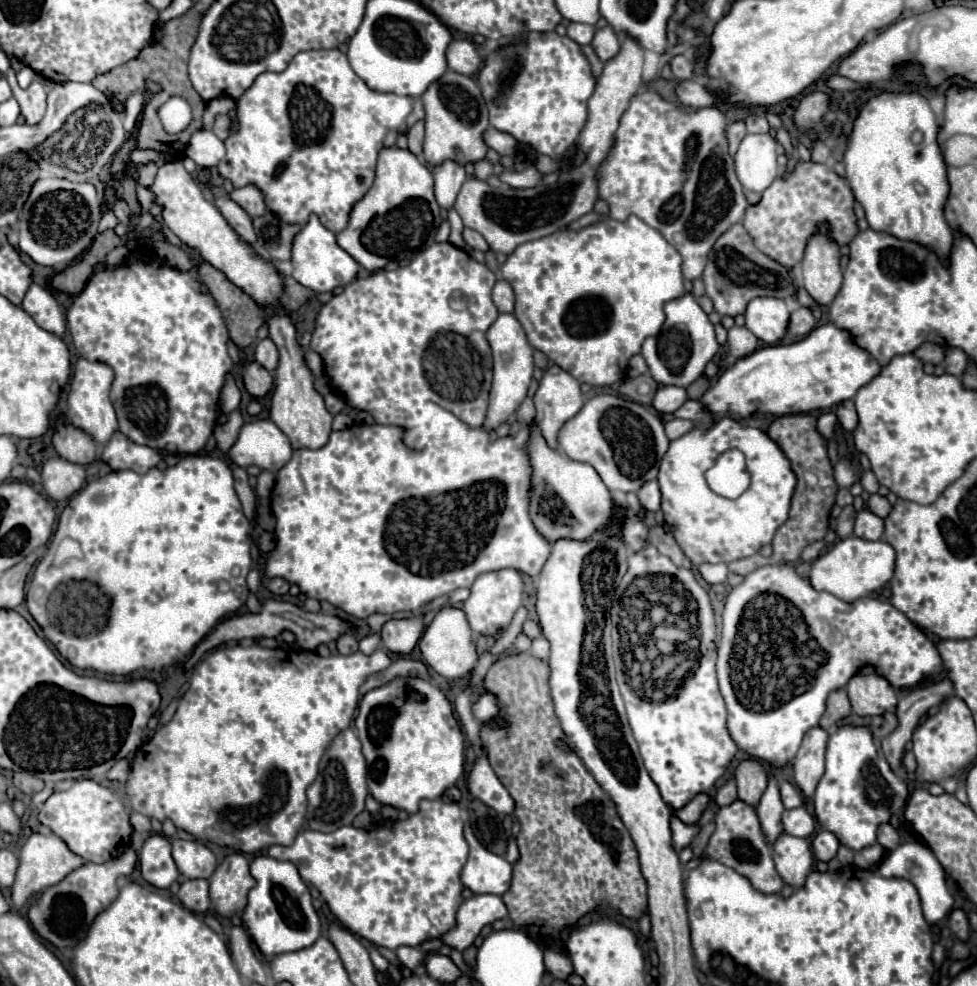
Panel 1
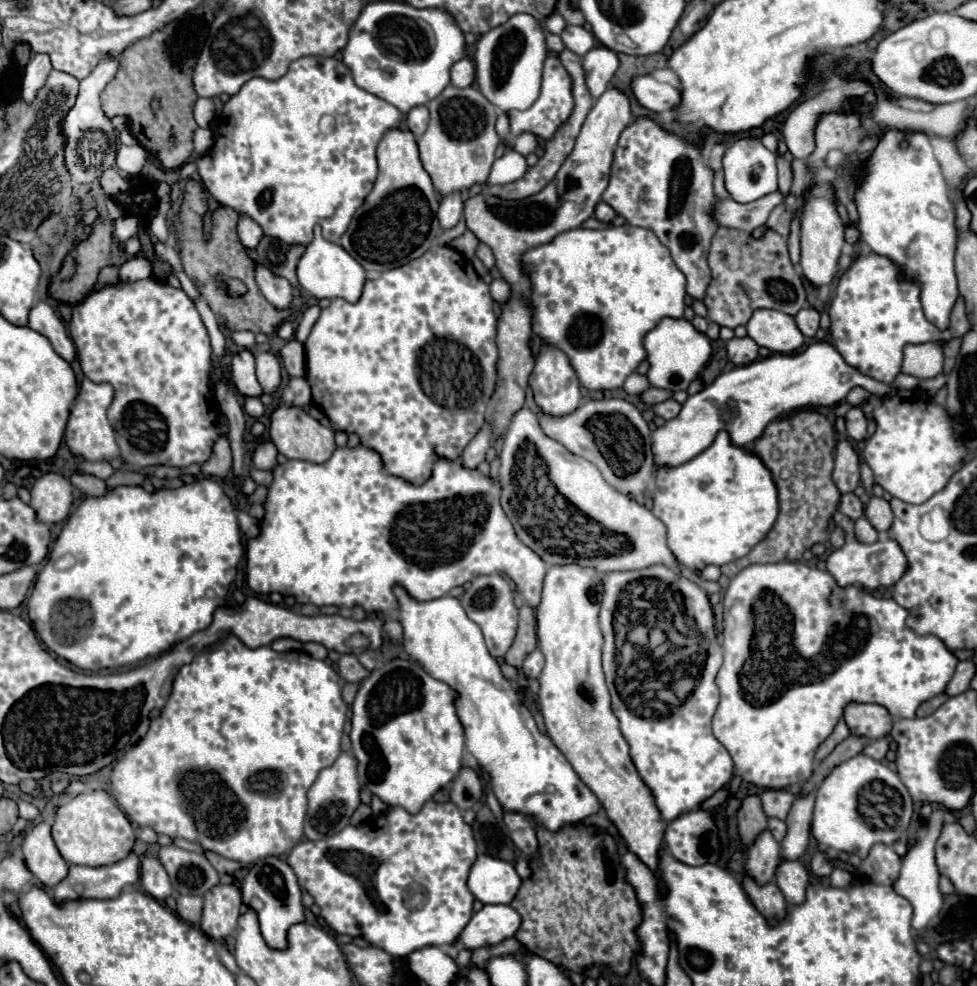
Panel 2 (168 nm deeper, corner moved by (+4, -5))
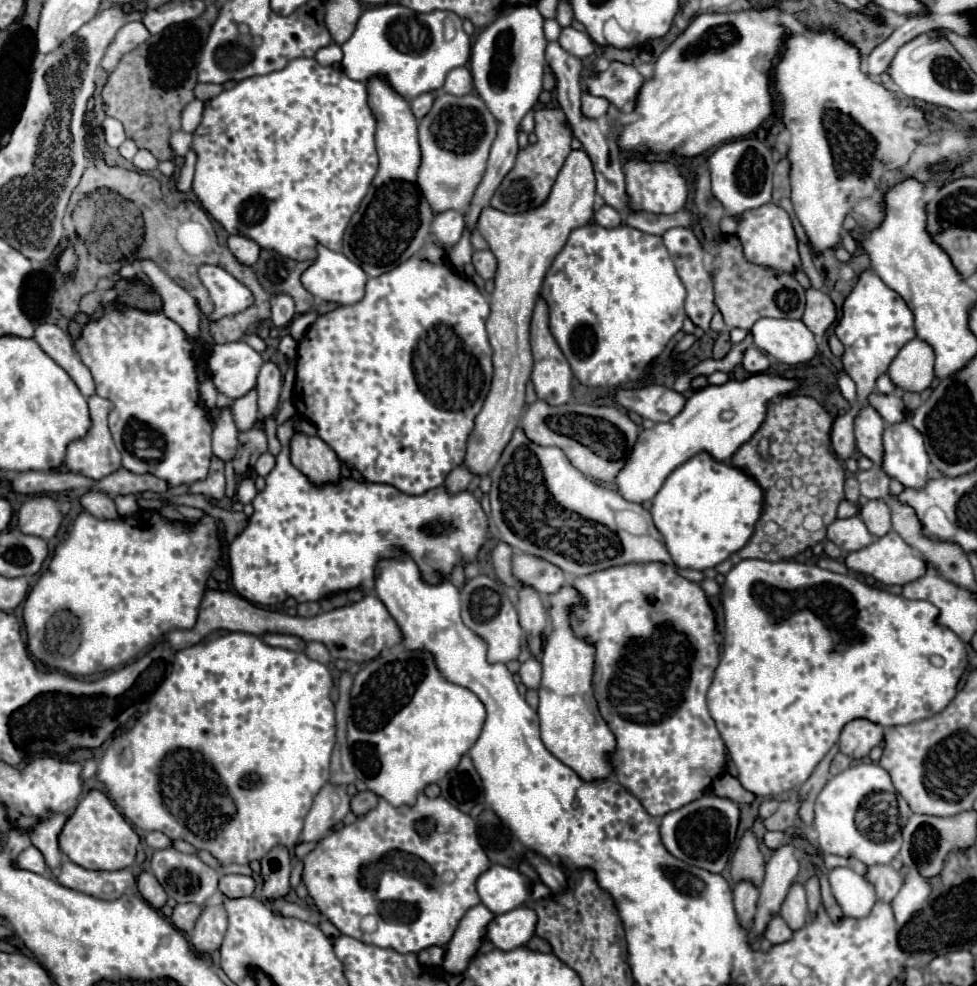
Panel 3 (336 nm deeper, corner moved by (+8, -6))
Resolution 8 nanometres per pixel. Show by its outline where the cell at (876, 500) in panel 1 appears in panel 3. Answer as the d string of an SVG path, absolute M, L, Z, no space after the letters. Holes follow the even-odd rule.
M873 499L861 505L859 517L875 537L883 537L891 531L891 509L883 499Z

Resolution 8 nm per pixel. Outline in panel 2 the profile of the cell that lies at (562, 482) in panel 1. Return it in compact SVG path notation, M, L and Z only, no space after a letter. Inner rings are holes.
M521 408L513 416L499 460L503 510L519 540L541 556L545 564L579 564L597 572L665 564L679 572L679 562L667 546L665 524L635 498L611 488L595 464L547 438L539 428L537 414L529 408ZM565 500L571 508L565 508Z

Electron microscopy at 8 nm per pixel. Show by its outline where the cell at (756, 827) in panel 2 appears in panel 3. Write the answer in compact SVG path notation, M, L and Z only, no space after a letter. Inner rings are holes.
M747 829L731 859L731 877L735 883L747 879L759 887L763 881L763 869L765 859L763 853L759 851L759 839L751 829Z

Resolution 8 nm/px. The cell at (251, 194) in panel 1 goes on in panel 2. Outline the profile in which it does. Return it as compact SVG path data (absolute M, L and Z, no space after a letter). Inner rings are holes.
M241 216L239 218L239 224L237 224L237 234L239 234L239 240L241 244L247 248L247 250L255 250L263 232L259 228L259 224L255 224L251 218L247 216Z

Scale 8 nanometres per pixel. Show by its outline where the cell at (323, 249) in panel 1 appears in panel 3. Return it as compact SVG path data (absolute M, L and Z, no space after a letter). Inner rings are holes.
M317 245L317 257L305 269L305 273L301 275L301 283L313 297L319 297L321 301L353 305L353 303L359 303L363 299L367 275L359 265L349 261L345 255L341 255L337 251L331 251L327 247L323 247L323 245Z

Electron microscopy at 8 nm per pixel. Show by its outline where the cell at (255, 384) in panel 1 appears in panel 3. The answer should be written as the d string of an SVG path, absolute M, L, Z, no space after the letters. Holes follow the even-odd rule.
M245 341L217 345L207 353L207 373L219 393L227 399L239 399L255 387L263 357Z

